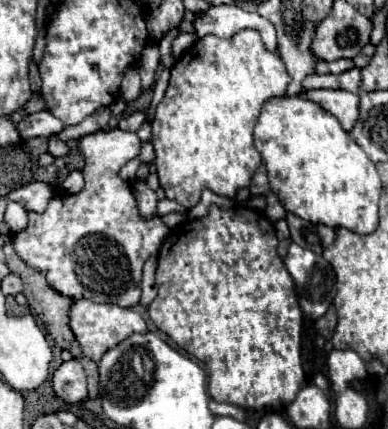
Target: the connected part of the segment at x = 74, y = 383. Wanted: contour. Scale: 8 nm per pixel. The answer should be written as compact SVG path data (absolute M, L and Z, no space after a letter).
M73 358L69 362L63 362L55 374L53 374L53 392L69 402L77 404L87 398L87 378L83 366Z

